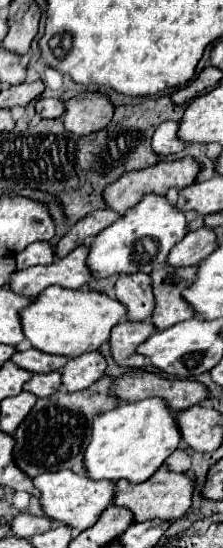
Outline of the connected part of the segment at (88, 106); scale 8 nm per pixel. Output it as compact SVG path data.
M85 92L65 102L65 114L61 118L63 118L63 126L69 132L77 136L85 136L105 128L111 116L113 116L113 106L105 96Z

